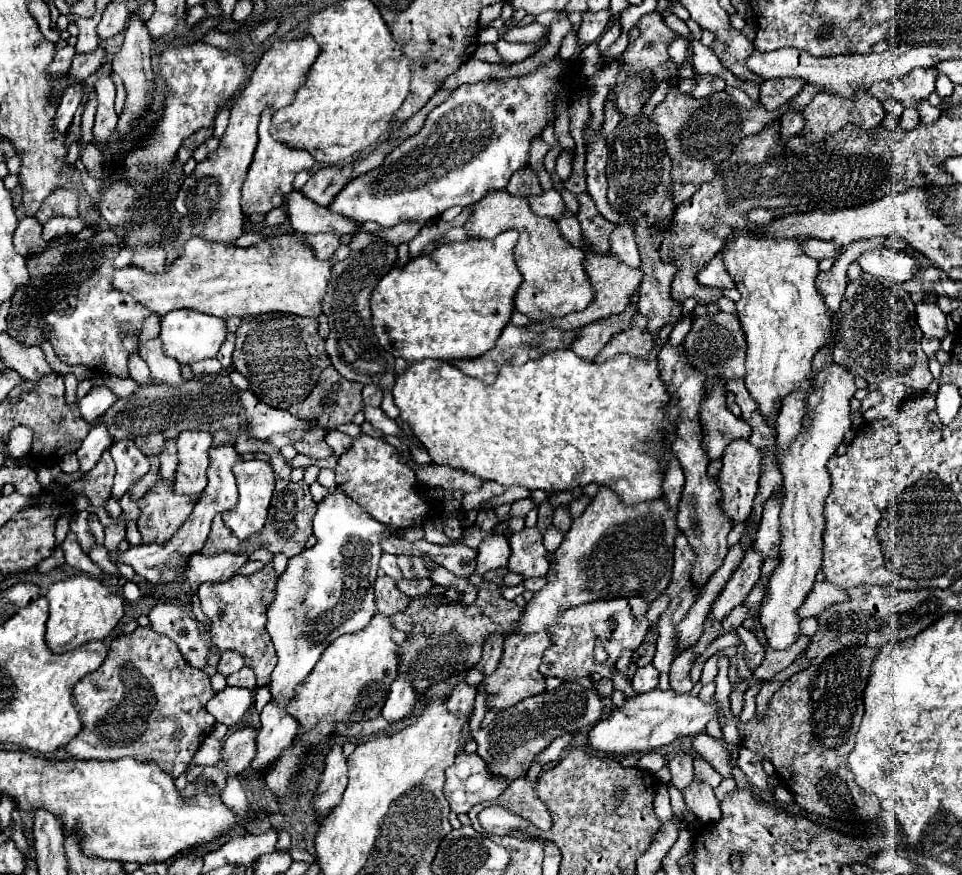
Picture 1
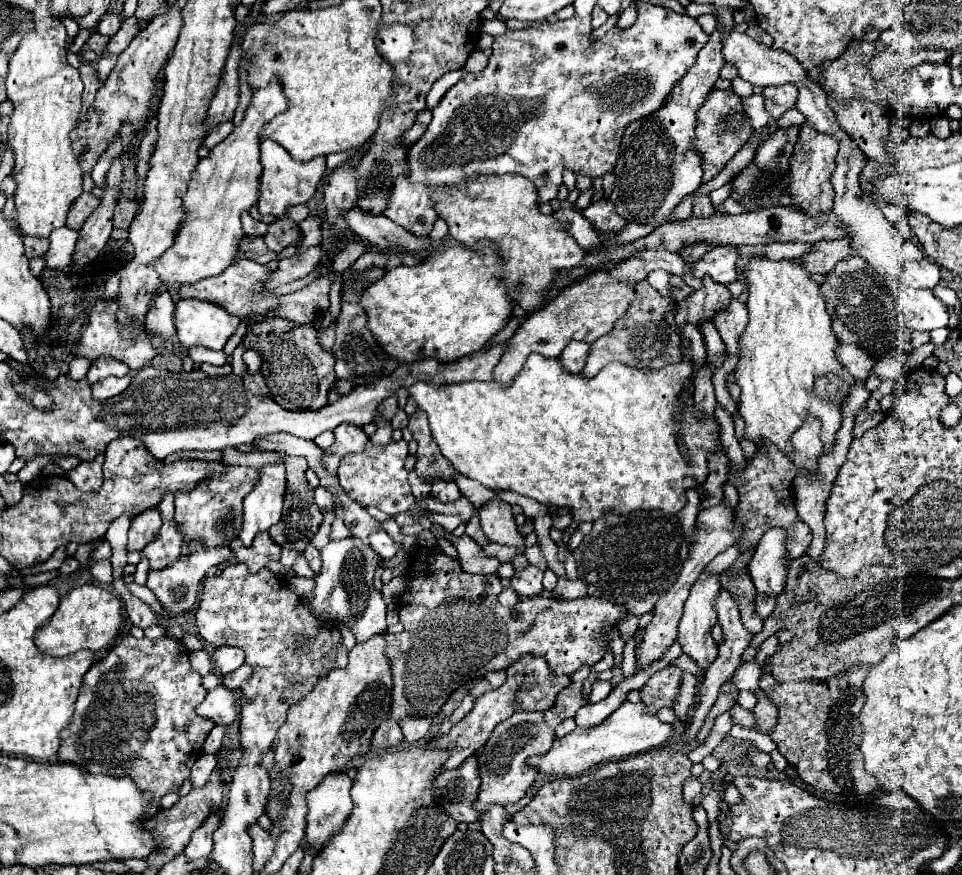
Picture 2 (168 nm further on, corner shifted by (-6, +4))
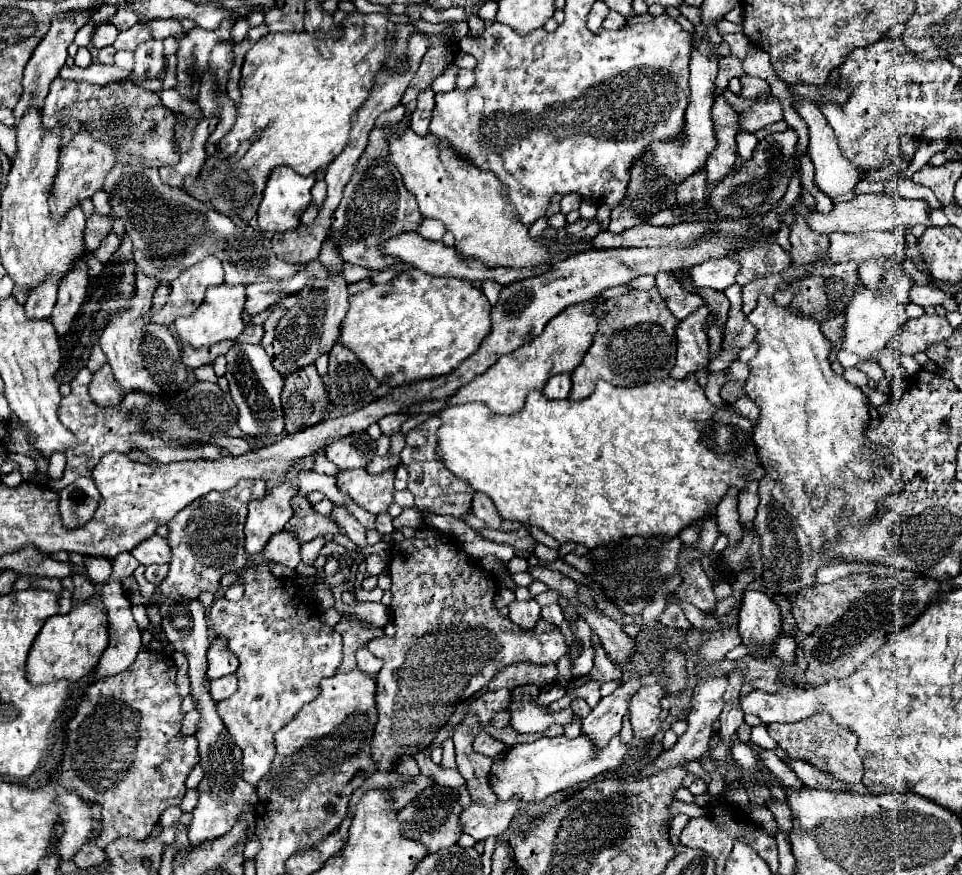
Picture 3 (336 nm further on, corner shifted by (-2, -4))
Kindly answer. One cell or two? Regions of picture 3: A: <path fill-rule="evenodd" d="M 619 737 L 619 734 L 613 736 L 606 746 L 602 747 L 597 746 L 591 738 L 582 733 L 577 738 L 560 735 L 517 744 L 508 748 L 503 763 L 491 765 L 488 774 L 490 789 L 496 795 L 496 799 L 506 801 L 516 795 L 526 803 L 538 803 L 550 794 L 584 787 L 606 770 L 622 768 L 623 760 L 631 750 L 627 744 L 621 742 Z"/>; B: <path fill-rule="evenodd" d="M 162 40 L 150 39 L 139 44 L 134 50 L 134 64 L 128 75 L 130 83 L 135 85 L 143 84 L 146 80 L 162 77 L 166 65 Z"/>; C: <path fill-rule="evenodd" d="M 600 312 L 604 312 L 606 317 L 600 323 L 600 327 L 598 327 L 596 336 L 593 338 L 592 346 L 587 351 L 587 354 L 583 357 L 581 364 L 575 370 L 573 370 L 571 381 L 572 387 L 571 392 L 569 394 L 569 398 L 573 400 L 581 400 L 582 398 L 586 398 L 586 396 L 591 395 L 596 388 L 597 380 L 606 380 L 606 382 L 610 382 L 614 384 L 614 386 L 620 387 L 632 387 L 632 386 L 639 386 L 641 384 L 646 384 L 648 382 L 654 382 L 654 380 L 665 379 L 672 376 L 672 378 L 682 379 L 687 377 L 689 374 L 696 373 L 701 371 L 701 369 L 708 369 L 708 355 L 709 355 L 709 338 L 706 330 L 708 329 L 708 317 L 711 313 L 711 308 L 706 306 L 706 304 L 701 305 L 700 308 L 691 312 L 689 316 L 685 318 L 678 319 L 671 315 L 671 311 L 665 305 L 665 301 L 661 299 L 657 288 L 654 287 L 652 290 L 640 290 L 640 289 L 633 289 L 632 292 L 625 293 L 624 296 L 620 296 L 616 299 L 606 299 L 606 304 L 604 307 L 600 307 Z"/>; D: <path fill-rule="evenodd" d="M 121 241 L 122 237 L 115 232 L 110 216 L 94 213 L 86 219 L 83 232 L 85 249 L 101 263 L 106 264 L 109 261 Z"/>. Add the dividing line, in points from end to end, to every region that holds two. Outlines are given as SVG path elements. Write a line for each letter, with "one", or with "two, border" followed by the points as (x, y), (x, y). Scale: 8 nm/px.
A: one
B: one
C: two, border (680, 319), (675, 327), (675, 360), (670, 369), (670, 374)
D: two, border (112, 227), (100, 241), (91, 254)

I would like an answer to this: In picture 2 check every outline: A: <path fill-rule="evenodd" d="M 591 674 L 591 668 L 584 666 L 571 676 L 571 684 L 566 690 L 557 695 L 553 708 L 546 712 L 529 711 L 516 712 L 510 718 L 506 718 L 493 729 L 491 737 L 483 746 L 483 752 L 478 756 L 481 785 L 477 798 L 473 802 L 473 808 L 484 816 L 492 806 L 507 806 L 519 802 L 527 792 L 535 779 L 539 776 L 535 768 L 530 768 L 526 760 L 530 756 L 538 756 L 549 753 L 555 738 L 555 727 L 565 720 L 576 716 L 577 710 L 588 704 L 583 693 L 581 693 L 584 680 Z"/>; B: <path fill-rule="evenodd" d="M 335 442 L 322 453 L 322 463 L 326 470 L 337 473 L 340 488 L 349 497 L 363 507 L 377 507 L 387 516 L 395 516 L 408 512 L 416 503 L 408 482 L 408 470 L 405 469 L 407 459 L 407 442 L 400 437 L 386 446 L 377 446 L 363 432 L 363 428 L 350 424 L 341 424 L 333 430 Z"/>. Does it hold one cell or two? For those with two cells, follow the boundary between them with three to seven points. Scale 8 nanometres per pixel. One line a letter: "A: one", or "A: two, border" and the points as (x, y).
A: one
B: two, border (370, 441), (361, 451), (345, 455), (338, 463), (337, 472)

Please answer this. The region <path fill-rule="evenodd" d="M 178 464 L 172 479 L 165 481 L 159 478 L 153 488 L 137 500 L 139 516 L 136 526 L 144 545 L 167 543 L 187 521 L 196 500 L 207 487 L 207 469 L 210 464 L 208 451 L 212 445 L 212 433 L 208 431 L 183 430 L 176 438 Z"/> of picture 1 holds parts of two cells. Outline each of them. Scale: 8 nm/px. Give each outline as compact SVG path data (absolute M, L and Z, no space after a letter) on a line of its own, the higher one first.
M183 430L176 438L178 464L174 488L180 495L198 500L207 487L207 469L210 464L208 451L212 445L212 433Z
M159 478L153 488L145 492L143 498L139 498L136 503L140 511L136 526L141 535L141 542L144 545L151 545L167 543L168 540L171 540L171 537L177 533L193 512L196 500L192 499L192 496L178 494L174 488L173 478L168 481Z

